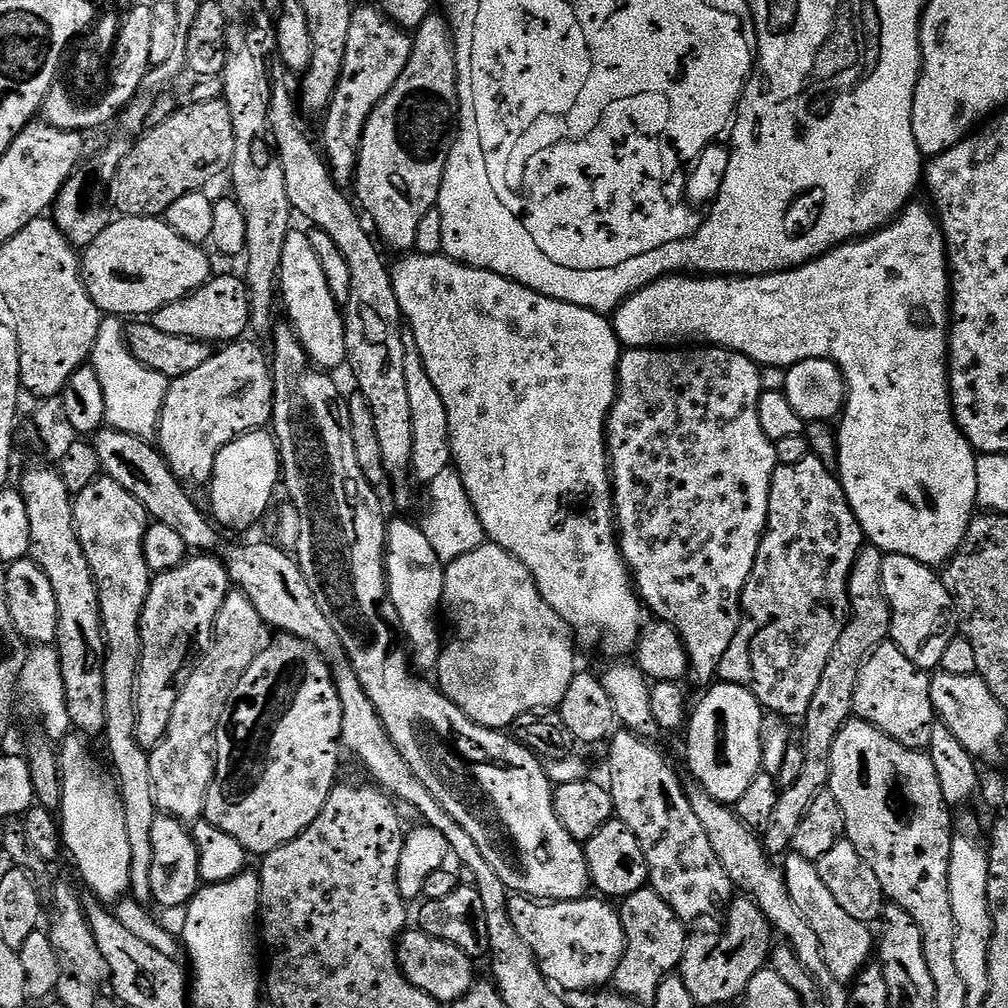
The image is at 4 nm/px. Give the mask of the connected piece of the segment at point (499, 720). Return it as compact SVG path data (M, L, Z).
M485 542L478 546L478 550L462 554L462 558L447 561L442 612L445 617L448 615L452 641L448 640L443 645L434 676L440 691L450 698L450 702L454 702L454 706L458 706L458 710L482 726L508 730L515 725L518 717L530 710L559 709L578 671L577 641L572 627L549 606L546 598L542 598L530 570L518 562L518 558L494 543Z

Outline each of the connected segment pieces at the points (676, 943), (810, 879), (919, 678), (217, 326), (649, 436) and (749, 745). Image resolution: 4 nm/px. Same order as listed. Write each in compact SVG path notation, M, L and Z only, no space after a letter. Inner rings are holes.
M650 886L634 890L634 894L623 897L619 901L618 911L626 934L626 946L622 962L618 962L618 970L613 974L611 983L616 984L615 991L619 995L627 996L637 1005L655 1005L658 986L662 986L665 978L679 969L686 954L689 929L684 929L687 928L685 921L680 920L678 914L666 906L662 894Z
M788 854L783 857L782 867L794 906L802 910L802 918L806 918L806 922L814 926L814 934L822 938L822 954L826 954L826 964L832 977L841 982L855 981L860 971L869 967L871 960L868 959L874 956L874 936L872 940L872 932L868 929L871 927L865 921L850 918L850 914L838 906L826 882L822 882L822 874L818 874L815 860Z
M882 643L873 648L858 674L852 707L855 719L874 725L907 748L931 749L932 729L938 723L938 714L930 698L931 685L929 673L914 666L914 662L902 654L897 644Z
M216 274L189 296L183 296L178 302L170 302L170 306L162 306L162 310L152 313L150 322L155 328L162 330L162 334L185 336L187 340L202 340L224 346L241 339L249 331L251 305L248 285L241 277L239 280L236 276Z
M684 346L679 350L672 348L629 348L623 353L620 359L620 383L616 393L616 404L612 407L612 414L608 417L608 450L610 453L610 467L612 470L612 499L616 502L616 526L618 529L618 539L620 541L620 552L624 556L624 561L628 564L628 570L632 574L633 581L636 585L637 593L647 611L652 612L657 621L665 624L671 624L677 632L680 633L682 642L688 651L690 661L690 680L696 684L708 686L717 679L720 671L720 660L730 650L730 642L734 642L734 634L740 628L742 619L742 609L740 606L740 596L744 592L746 582L750 578L750 570L754 570L754 562L758 554L758 546L764 537L764 531L768 529L768 507L770 506L770 486L772 485L772 476L776 473L778 461L776 459L776 445L774 441L766 434L766 430L760 421L760 411L758 402L760 401L761 392L765 391L763 378L761 376L761 365L755 364L749 356L738 354L729 348L713 348L711 346Z
M716 682L705 692L697 704L695 701L686 726L688 768L694 772L695 781L716 800L734 806L763 769L766 712L750 690L737 684Z

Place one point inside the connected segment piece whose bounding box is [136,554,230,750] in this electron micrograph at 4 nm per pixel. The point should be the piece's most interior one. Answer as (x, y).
(176, 626)

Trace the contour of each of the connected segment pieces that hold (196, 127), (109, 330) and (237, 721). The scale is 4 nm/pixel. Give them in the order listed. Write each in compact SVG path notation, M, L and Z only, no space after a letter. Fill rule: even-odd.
M222 98L215 100L214 102L198 102L193 104L191 102L185 103L186 106L177 107L176 111L171 116L167 116L165 120L153 123L152 129L141 138L140 141L133 143L128 153L125 154L125 158L122 165L122 175L124 177L120 180L120 193L116 196L115 207L119 209L125 216L154 216L157 218L163 217L170 210L170 206L174 206L174 202L178 202L178 198L186 198L186 194L191 192L205 191L209 186L208 183L211 180L216 180L220 175L227 173L232 166L232 159L234 158L234 122L230 122L230 110L228 104Z
M105 315L101 319L98 338L92 347L90 366L102 382L102 394L106 394L107 427L135 436L155 437L160 427L160 415L170 380L138 362L128 345L126 324L121 317Z
M285 634L276 637L266 646L266 650L262 650L262 654L258 654L258 658L254 658L254 666L250 666L250 670L246 670L246 674L242 674L242 682L238 682L238 686L222 714L222 722L214 737L216 742L216 773L208 791L203 815L203 819L208 820L218 830L225 831L226 834L230 834L230 837L236 838L248 854L257 852L257 857L260 858L278 850L278 846L298 838L298 834L302 834L302 830L306 830L306 826L310 826L310 822L314 822L314 818L318 818L318 814L322 814L322 806L326 806L326 798L330 798L333 788L338 783L336 775L340 772L340 752L342 753L340 743L342 702L339 701L338 690L335 688L331 666L324 660L322 653L309 641Z

